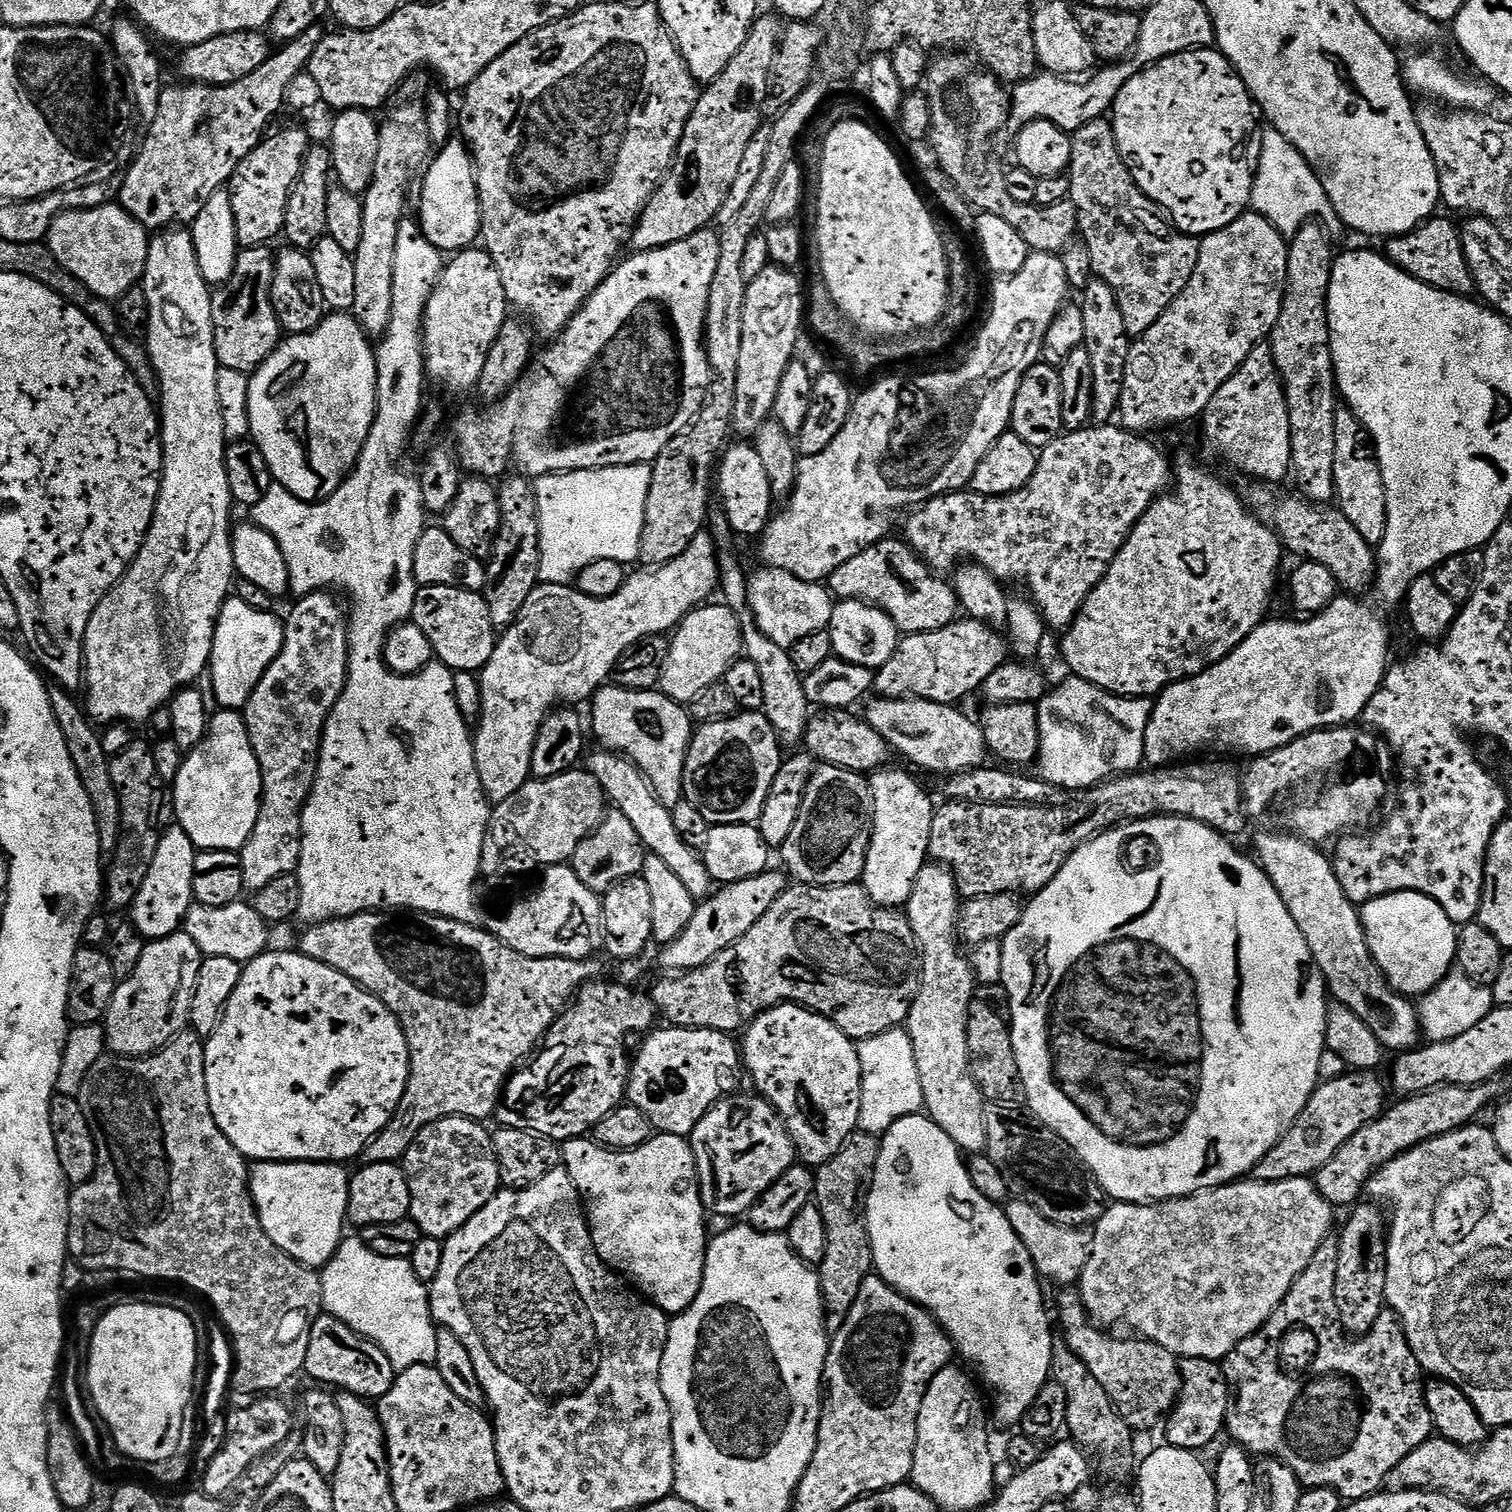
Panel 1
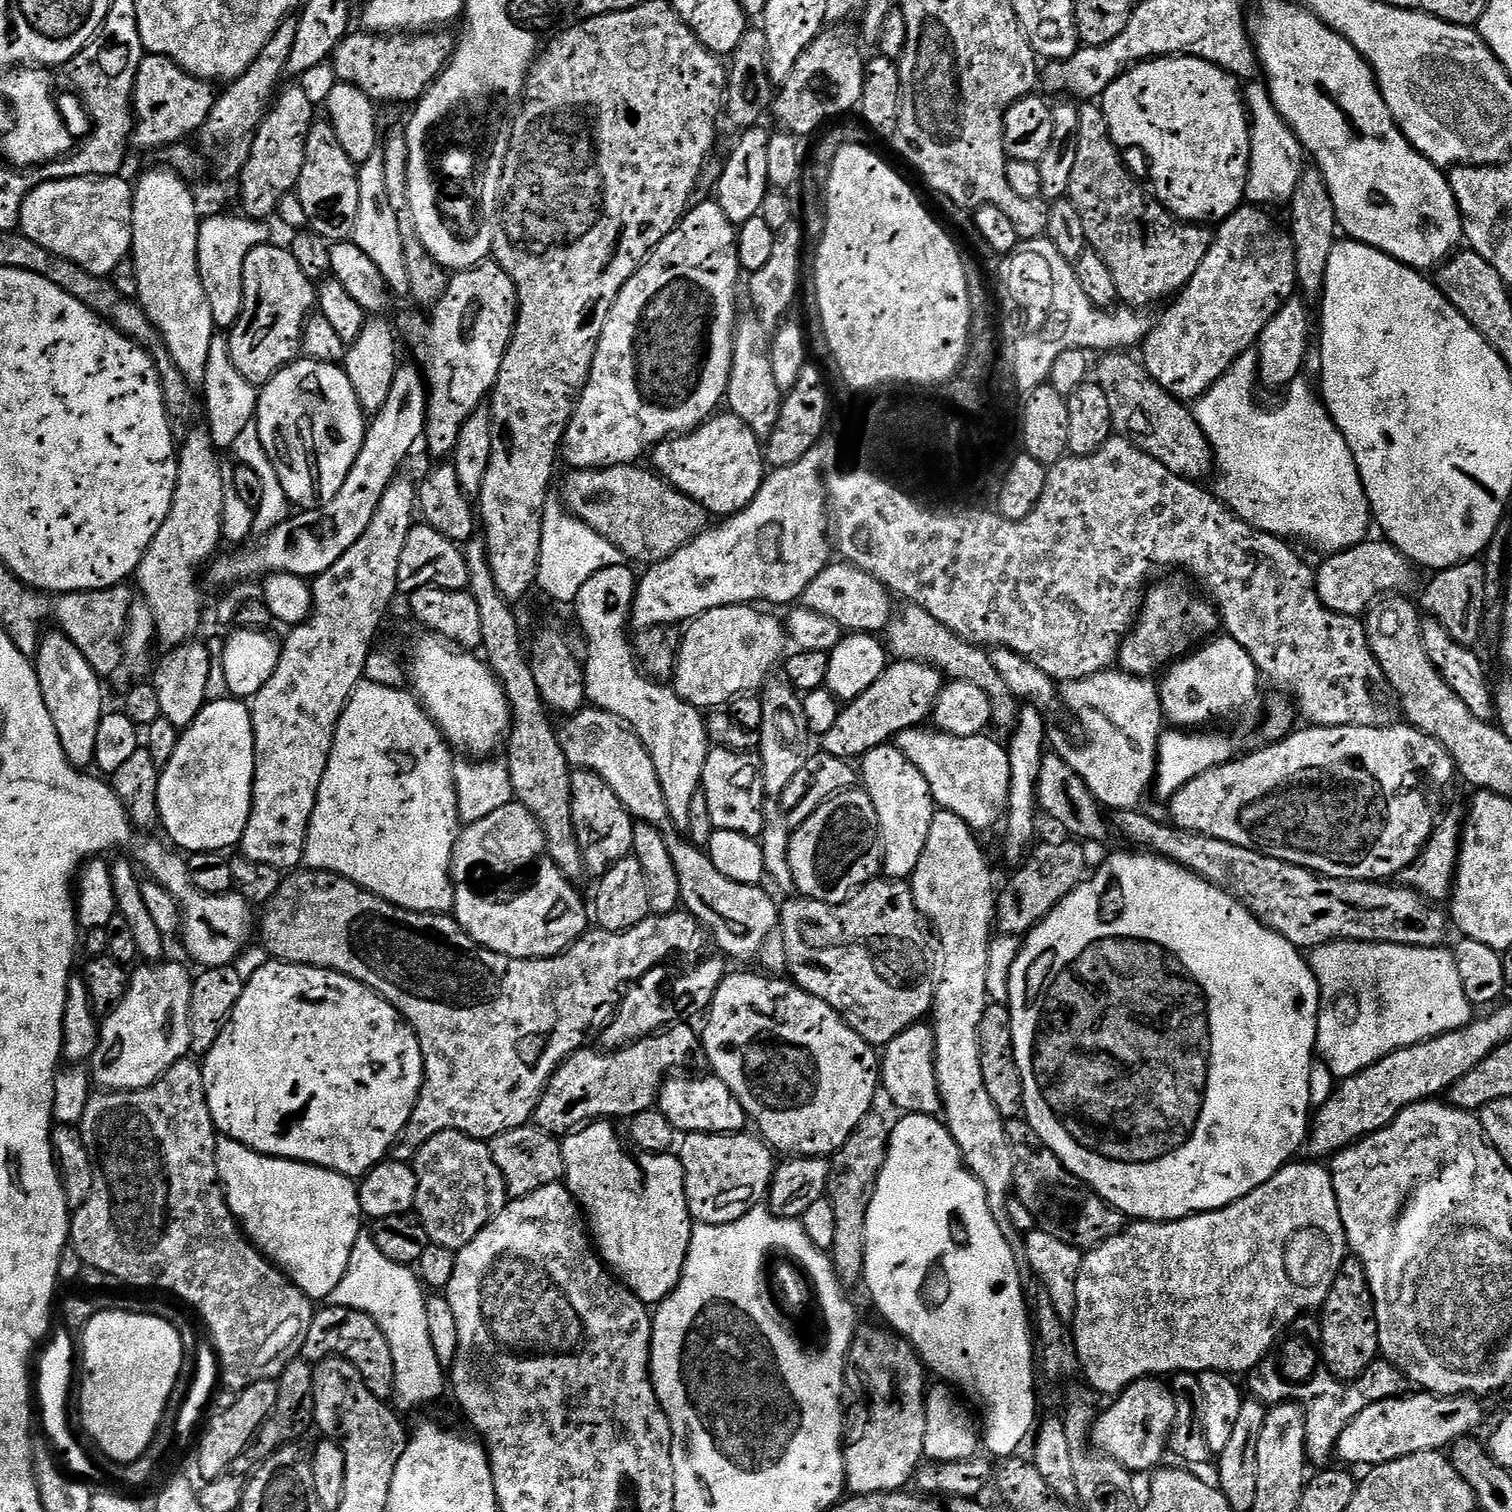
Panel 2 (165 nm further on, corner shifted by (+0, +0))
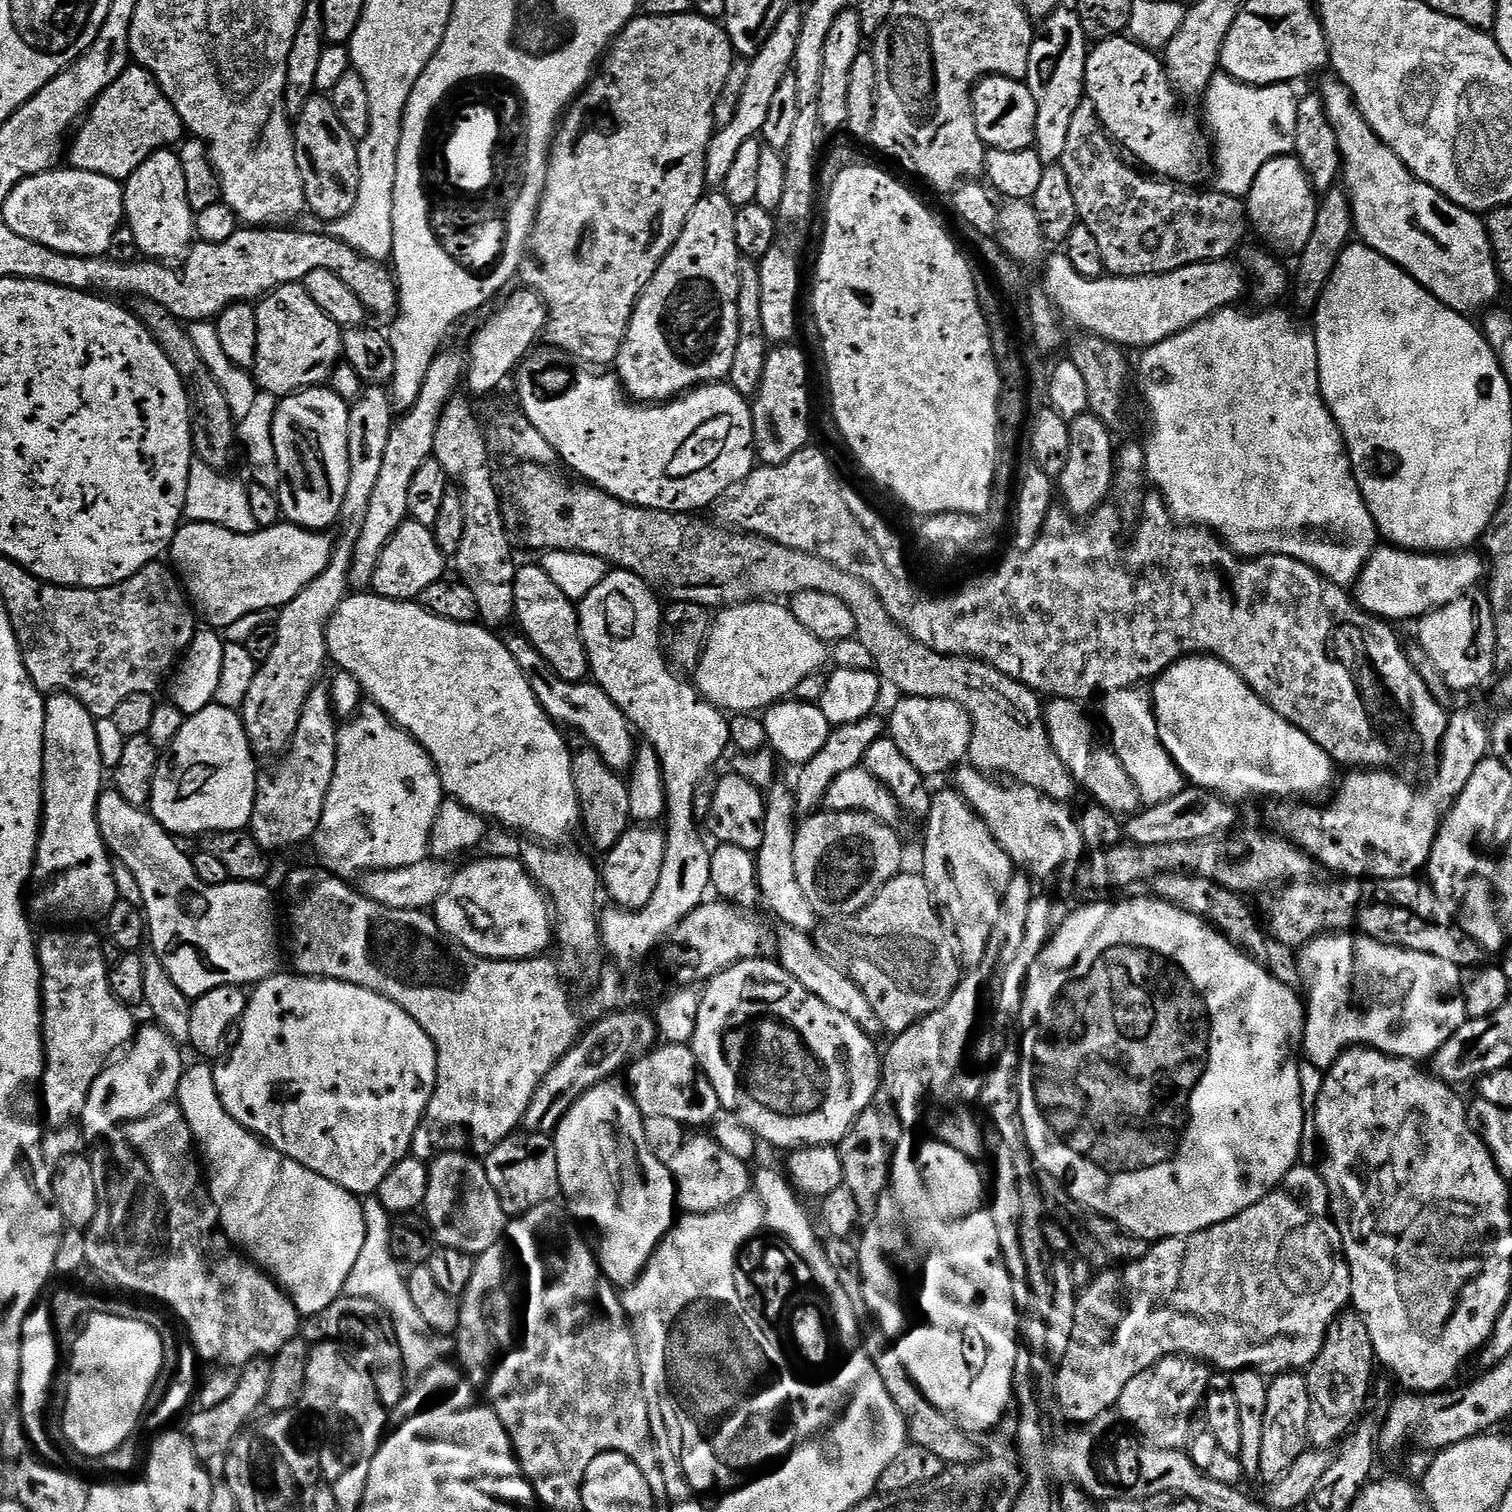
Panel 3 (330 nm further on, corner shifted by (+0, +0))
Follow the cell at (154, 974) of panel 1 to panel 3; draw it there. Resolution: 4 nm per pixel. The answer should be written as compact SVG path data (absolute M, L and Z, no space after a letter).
M159 1026L151 1027L141 1027L128 1050L132 1052L125 1051L115 1063L102 1069L98 1078L94 1078L94 1086L90 1086L86 1106L78 1118L85 1137L103 1138L121 1124L146 1118L154 1114L154 1110L158 1110L163 1104L175 1101L186 1060L180 1057L181 1045L172 1040L170 1034Z

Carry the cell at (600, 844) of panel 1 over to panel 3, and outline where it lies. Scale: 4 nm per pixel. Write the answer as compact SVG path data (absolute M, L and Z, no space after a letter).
M581 746L572 752L572 773L576 793L580 799L582 832L588 835L589 842L600 854L607 854L611 848L618 846L618 838L622 838L622 834L626 834L633 823L627 779L610 766L606 766L598 750L587 746Z

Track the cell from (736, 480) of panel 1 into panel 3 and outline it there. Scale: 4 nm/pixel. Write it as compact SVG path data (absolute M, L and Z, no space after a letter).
M540 346L524 357L515 377L516 386L520 390L519 411L529 420L550 442L550 446L556 448L556 455L561 461L565 460L574 471L577 472L581 481L587 482L603 492L609 492L614 498L618 498L624 504L635 504L638 508L653 508L659 512L686 512L689 514L699 513L699 508L715 505L725 494L731 493L739 484L752 473L757 467L756 447L754 446L754 426L752 425L752 405L738 390L734 390L727 382L715 384L702 384L699 388L693 388L682 396L677 396L667 402L649 406L644 402L633 402L626 395L624 385L615 375L595 376L592 372L584 372L580 376L580 368L575 364L573 353L564 352L561 348Z

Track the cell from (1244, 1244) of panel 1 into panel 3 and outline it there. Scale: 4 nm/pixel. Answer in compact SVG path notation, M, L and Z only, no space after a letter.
M1297 1166L1289 1170L1286 1178L1275 1190L1254 1202L1254 1206L1242 1210L1242 1214L1189 1236L1171 1236L1165 1240L1155 1241L1140 1260L1123 1265L1119 1270L1104 1270L1093 1275L1091 1284L1087 1284L1076 1298L1074 1338L1070 1338L1070 1350L1066 1350L1055 1369L1054 1397L1056 1396L1057 1402L1060 1403L1065 1418L1073 1420L1073 1425L1083 1426L1094 1418L1108 1414L1111 1408L1113 1411L1120 1403L1122 1390L1126 1390L1126 1382L1130 1382L1130 1378L1142 1374L1168 1356L1191 1356L1194 1360L1203 1360L1205 1364L1224 1374L1245 1370L1265 1374L1304 1370L1314 1362L1314 1358L1318 1358L1330 1326L1336 1317L1349 1307L1351 1299L1352 1275L1348 1269L1348 1260L1344 1256L1344 1243L1340 1231L1332 1221L1332 1210L1328 1206L1328 1187L1324 1177L1315 1167Z

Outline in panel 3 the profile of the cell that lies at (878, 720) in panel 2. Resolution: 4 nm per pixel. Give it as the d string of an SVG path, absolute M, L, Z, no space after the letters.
M873 714L862 718L858 722L850 722L849 724L841 724L833 727L826 739L826 744L822 746L818 754L814 754L809 761L806 761L799 769L800 777L794 783L794 793L796 798L796 810L800 814L812 814L823 805L824 795L830 786L830 782L834 782L834 778L838 778L838 774L843 774L846 770L854 770L861 767L864 763L864 755L870 750L870 746L874 746L874 742L882 739L886 732L886 724L883 719L879 720L879 715Z

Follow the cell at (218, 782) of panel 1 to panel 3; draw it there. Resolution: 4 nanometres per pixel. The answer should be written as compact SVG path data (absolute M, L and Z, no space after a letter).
M213 702L200 713L185 719L182 730L178 730L178 738L174 738L171 746L161 755L160 765L154 774L151 814L167 832L177 837L200 838L214 832L247 829L252 822L256 797L256 763L258 760L253 753L251 742L248 741L241 713L237 709L235 712L232 708L223 708L220 702Z

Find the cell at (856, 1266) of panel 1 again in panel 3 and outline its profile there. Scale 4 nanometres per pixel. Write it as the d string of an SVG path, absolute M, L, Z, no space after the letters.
M887 1091L876 1093L866 1110L858 1114L858 1118L838 1145L842 1158L842 1174L844 1186L854 1196L854 1202L860 1207L861 1213L879 1209L880 1197L888 1187L888 1178L892 1174L892 1155L900 1141L905 1139L906 1125L900 1121L894 1102L888 1097Z

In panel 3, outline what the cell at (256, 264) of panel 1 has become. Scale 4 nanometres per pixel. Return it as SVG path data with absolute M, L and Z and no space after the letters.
M303 283L281 284L263 297L255 310L258 342L254 379L259 391L291 398L296 392L312 390L331 381L332 371L341 363L344 351L342 328L310 298Z

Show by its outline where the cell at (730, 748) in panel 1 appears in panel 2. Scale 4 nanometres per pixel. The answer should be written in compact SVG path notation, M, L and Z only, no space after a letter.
M713 747L706 758L700 779L716 831L736 831L759 837L764 828L764 792L760 757L755 751L736 752L733 748Z

